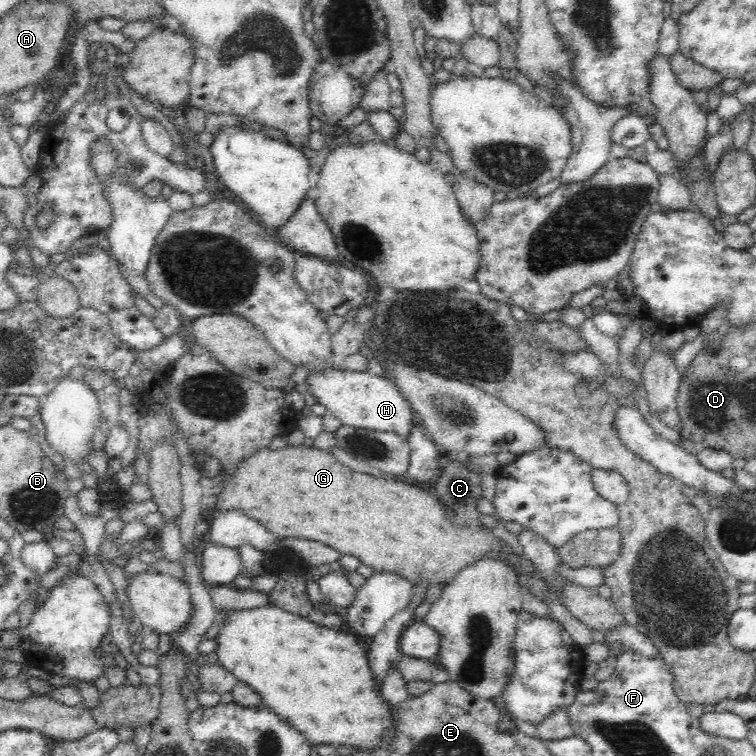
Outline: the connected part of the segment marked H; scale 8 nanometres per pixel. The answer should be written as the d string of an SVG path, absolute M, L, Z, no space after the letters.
M332 367L322 372L310 372L306 382L303 390L313 393L317 402L339 418L342 425L393 432L407 440L412 426L418 421L408 401L385 376L373 375L367 370L358 372Z

